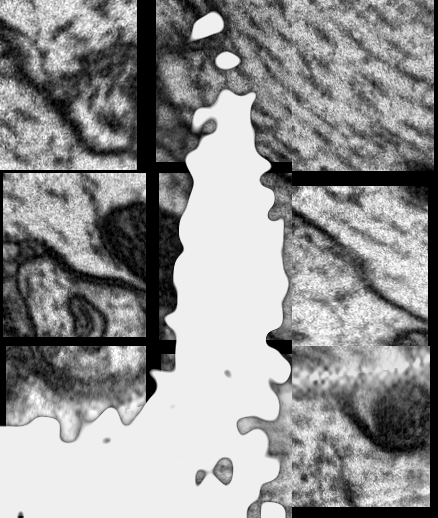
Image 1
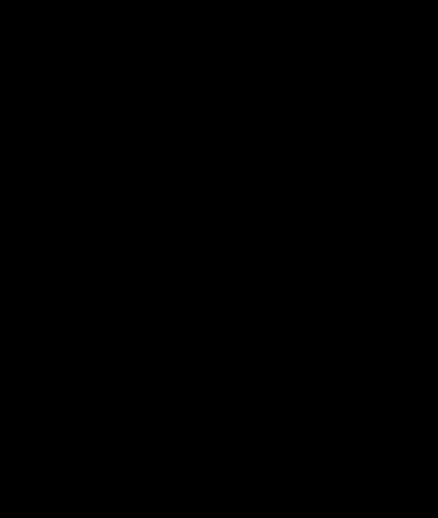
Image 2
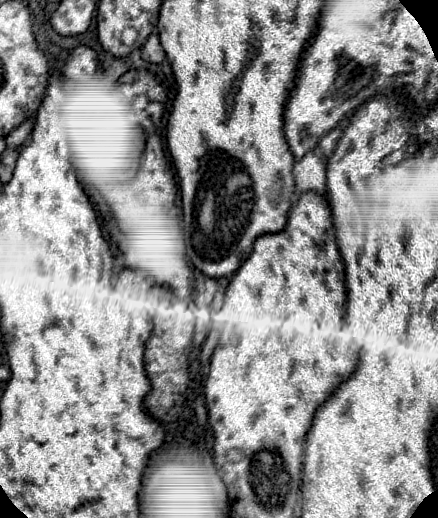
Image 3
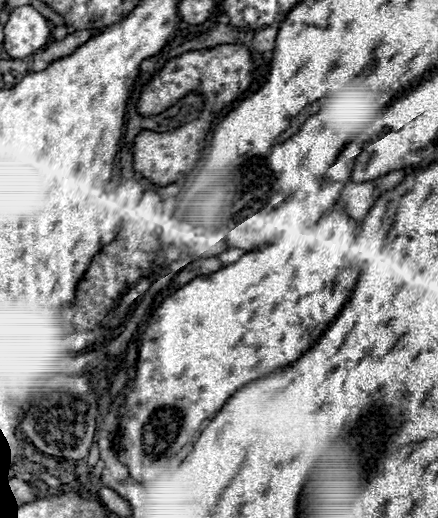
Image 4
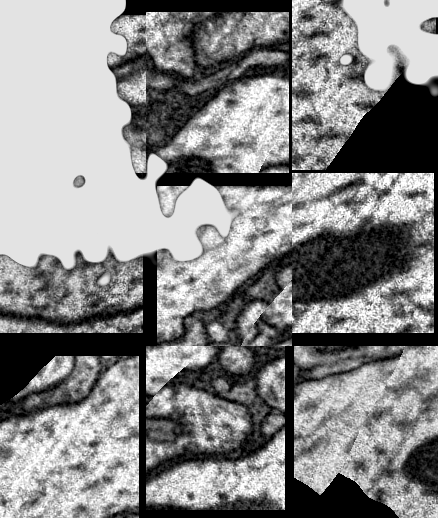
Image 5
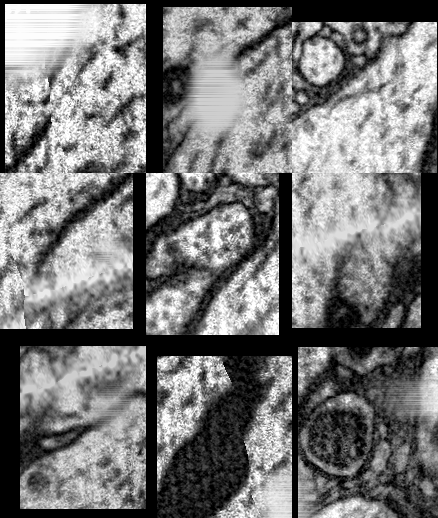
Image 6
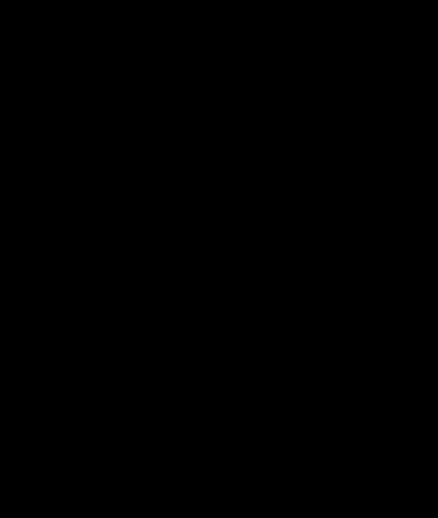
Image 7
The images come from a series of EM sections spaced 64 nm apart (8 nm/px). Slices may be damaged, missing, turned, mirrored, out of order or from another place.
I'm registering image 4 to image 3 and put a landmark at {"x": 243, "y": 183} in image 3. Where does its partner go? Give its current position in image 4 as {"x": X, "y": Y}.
{"x": 261, "y": 198}

